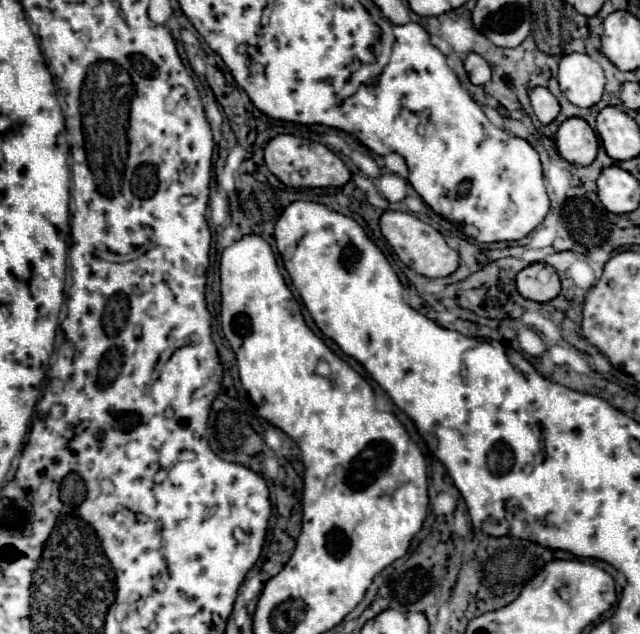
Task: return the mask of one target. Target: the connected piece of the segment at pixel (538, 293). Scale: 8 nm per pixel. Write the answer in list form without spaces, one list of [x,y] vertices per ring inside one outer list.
[[[534,263],[518,273],[516,287],[522,293],[522,297],[546,303],[560,293],[560,279],[554,267],[546,263]]]

